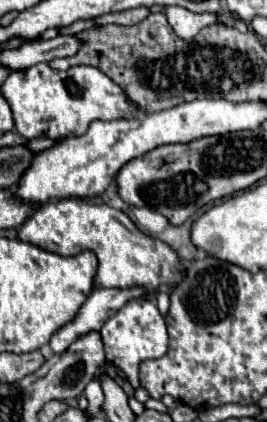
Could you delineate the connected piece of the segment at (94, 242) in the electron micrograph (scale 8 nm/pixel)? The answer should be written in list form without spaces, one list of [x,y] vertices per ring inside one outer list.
[[[58,199],[42,203],[18,227],[18,239],[58,255],[78,255],[84,249],[94,251],[98,257],[94,283],[98,287],[140,285],[154,293],[160,285],[176,285],[182,279],[182,273],[172,271],[180,263],[176,251],[172,251],[164,241],[142,233],[126,213],[104,203],[96,205],[84,199]]]

